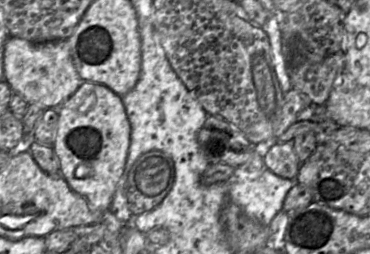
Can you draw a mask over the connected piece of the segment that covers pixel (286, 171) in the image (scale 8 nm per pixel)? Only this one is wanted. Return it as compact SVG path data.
M277 142L263 150L264 167L277 176L295 180L300 161L291 142Z

